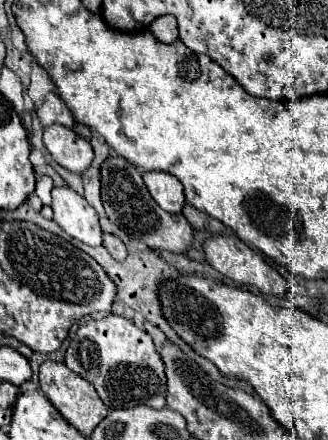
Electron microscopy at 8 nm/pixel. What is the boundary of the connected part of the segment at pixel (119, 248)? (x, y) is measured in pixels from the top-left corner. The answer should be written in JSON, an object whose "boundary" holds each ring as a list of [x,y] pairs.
{"boundary":[[[102,233],[104,239],[104,247],[108,249],[108,253],[116,259],[116,261],[124,261],[126,259],[126,245],[122,243],[120,237],[112,235],[112,233]]]}

